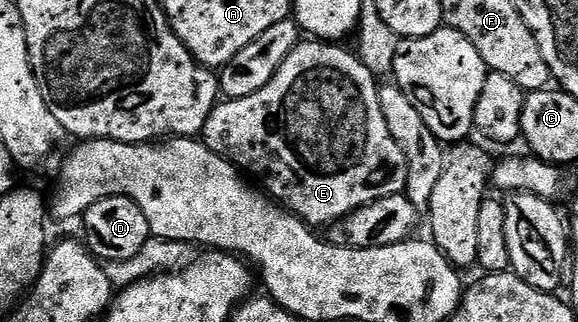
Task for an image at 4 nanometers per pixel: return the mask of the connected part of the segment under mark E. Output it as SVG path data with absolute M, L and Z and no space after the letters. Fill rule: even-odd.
M322 40L300 41L299 45L293 48L293 52L289 52L289 56L285 56L281 68L277 68L273 80L269 80L269 84L265 84L265 88L261 88L261 92L253 92L253 96L244 98L229 98L220 101L216 105L215 111L207 117L207 123L203 126L201 135L202 141L214 154L226 158L232 166L240 171L246 172L248 175L251 173L252 179L260 178L263 181L262 189L270 197L274 198L280 206L290 210L295 217L303 219L312 228L319 228L318 226L326 228L347 214L354 213L362 206L368 206L371 202L381 200L385 196L402 194L407 188L409 168L405 160L405 152L401 152L401 148L397 148L397 140L393 140L393 132L389 132L389 124L385 124L385 116L381 113L380 83L377 81L376 75L371 74L369 68L365 68L365 64L358 56L352 51L350 54L349 51L342 50L343 48L342 45Z

